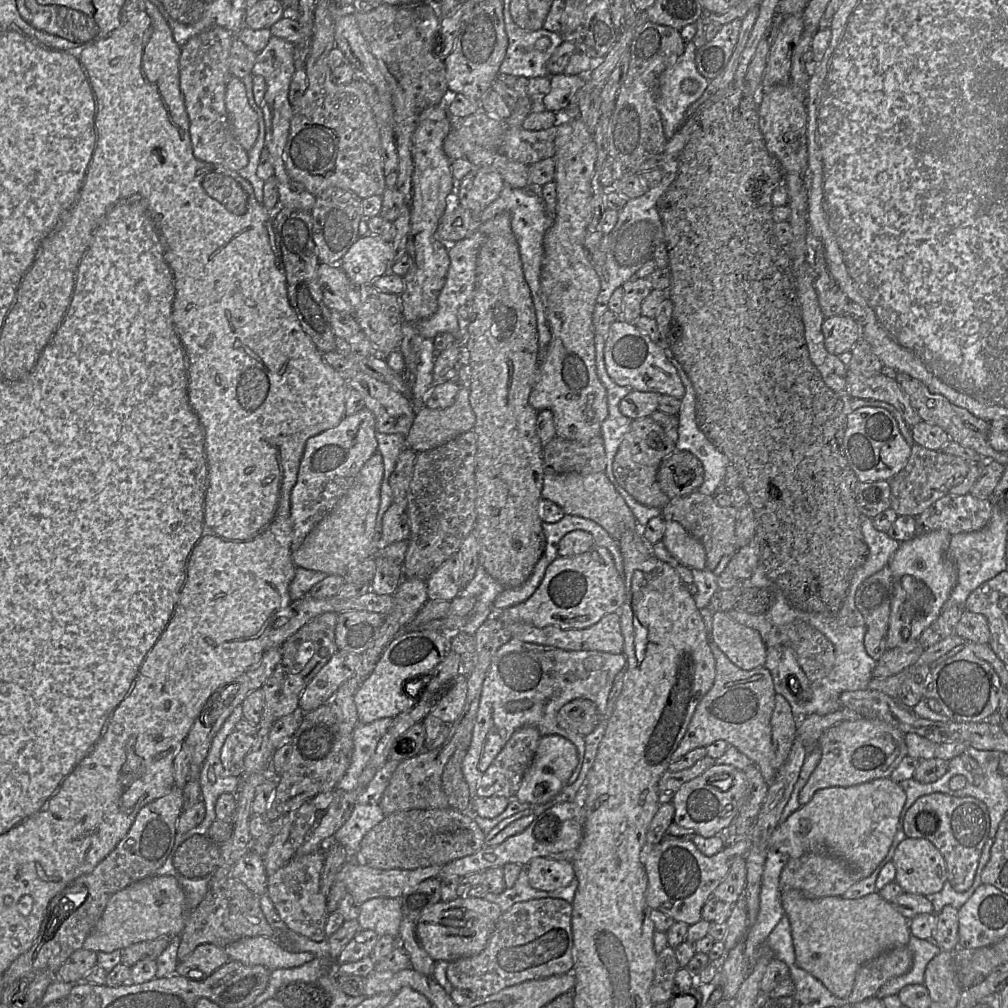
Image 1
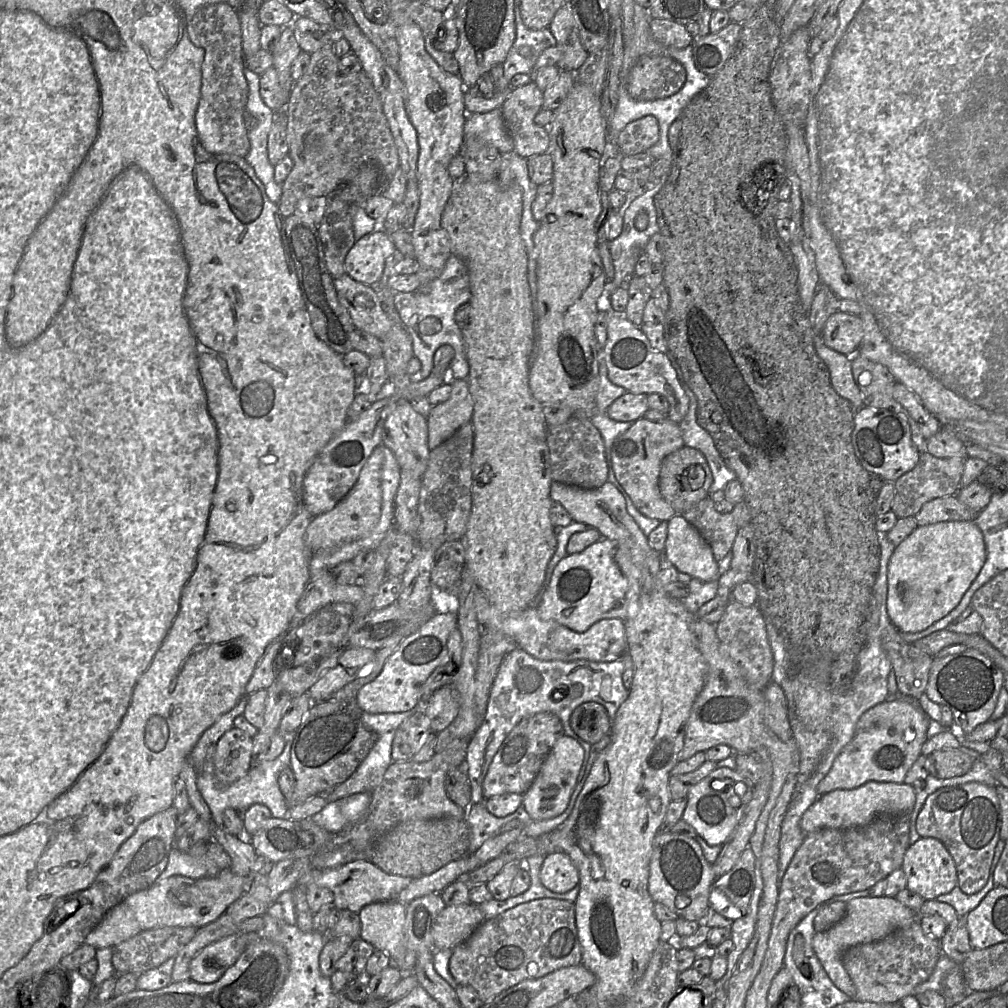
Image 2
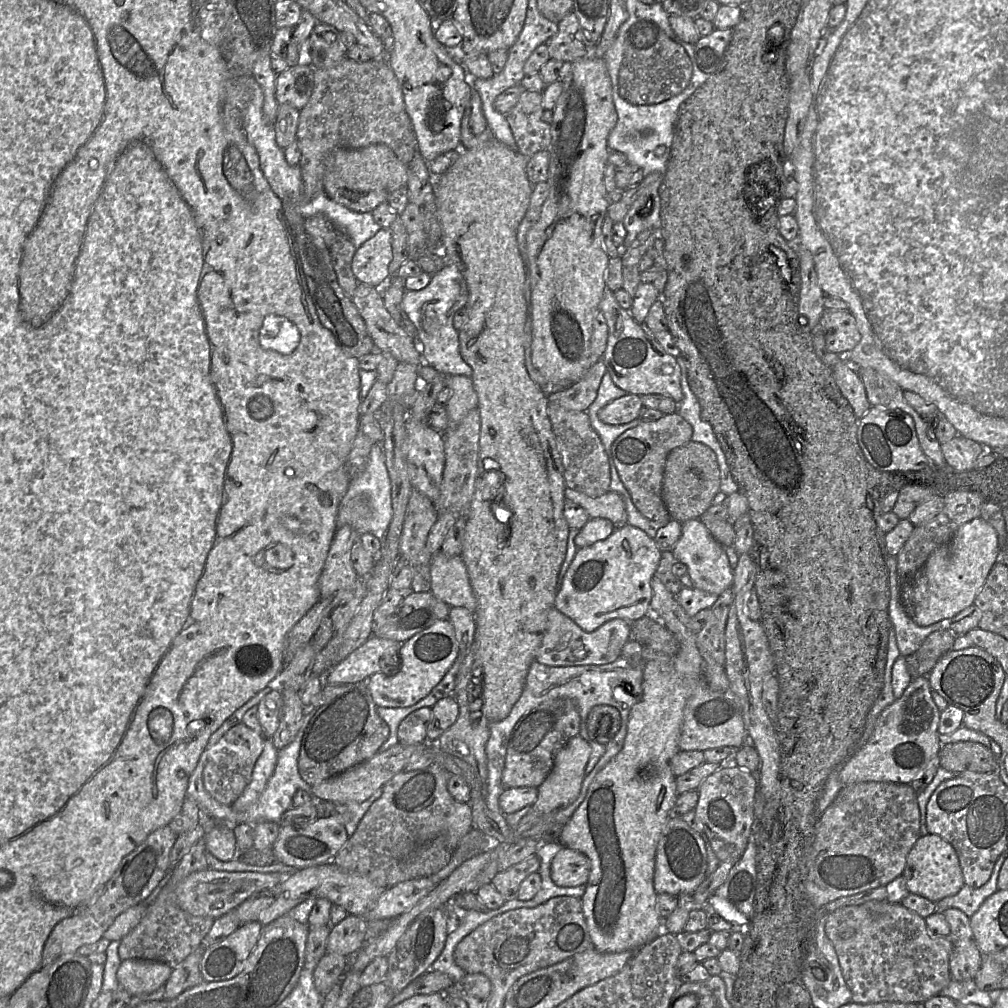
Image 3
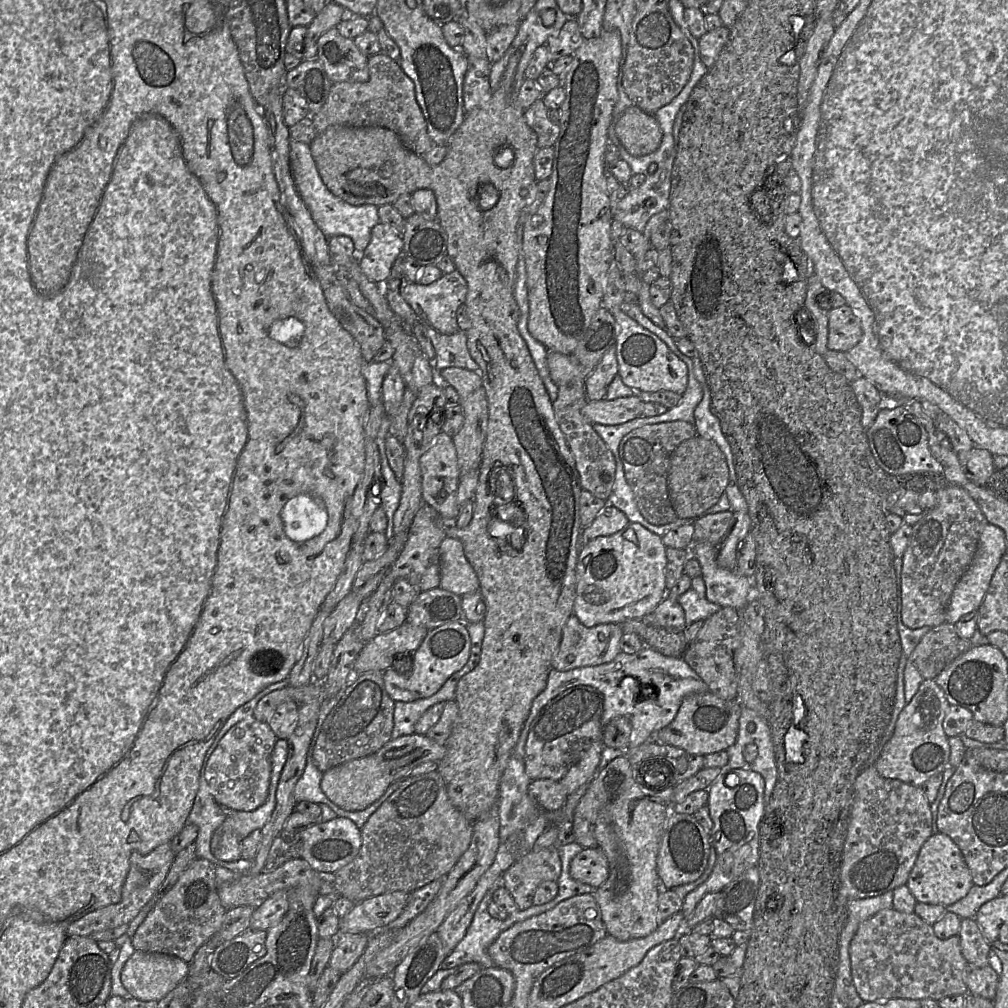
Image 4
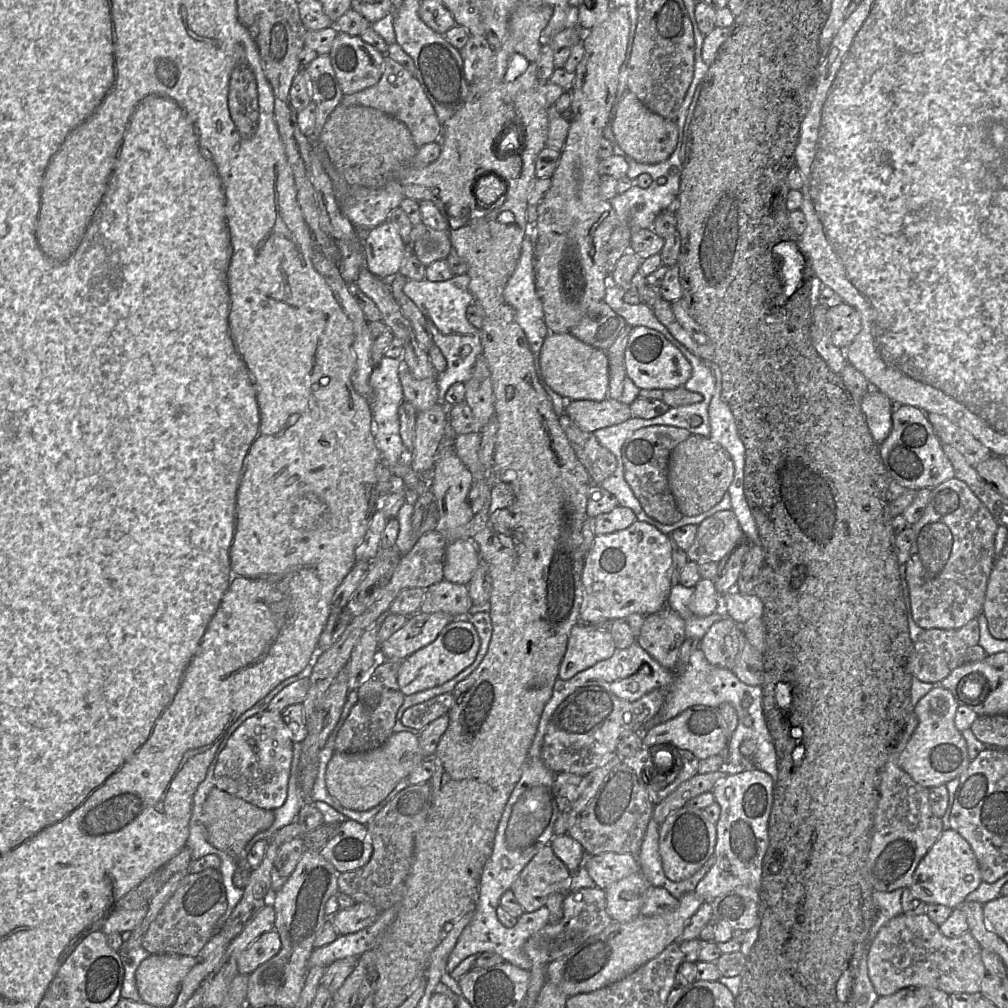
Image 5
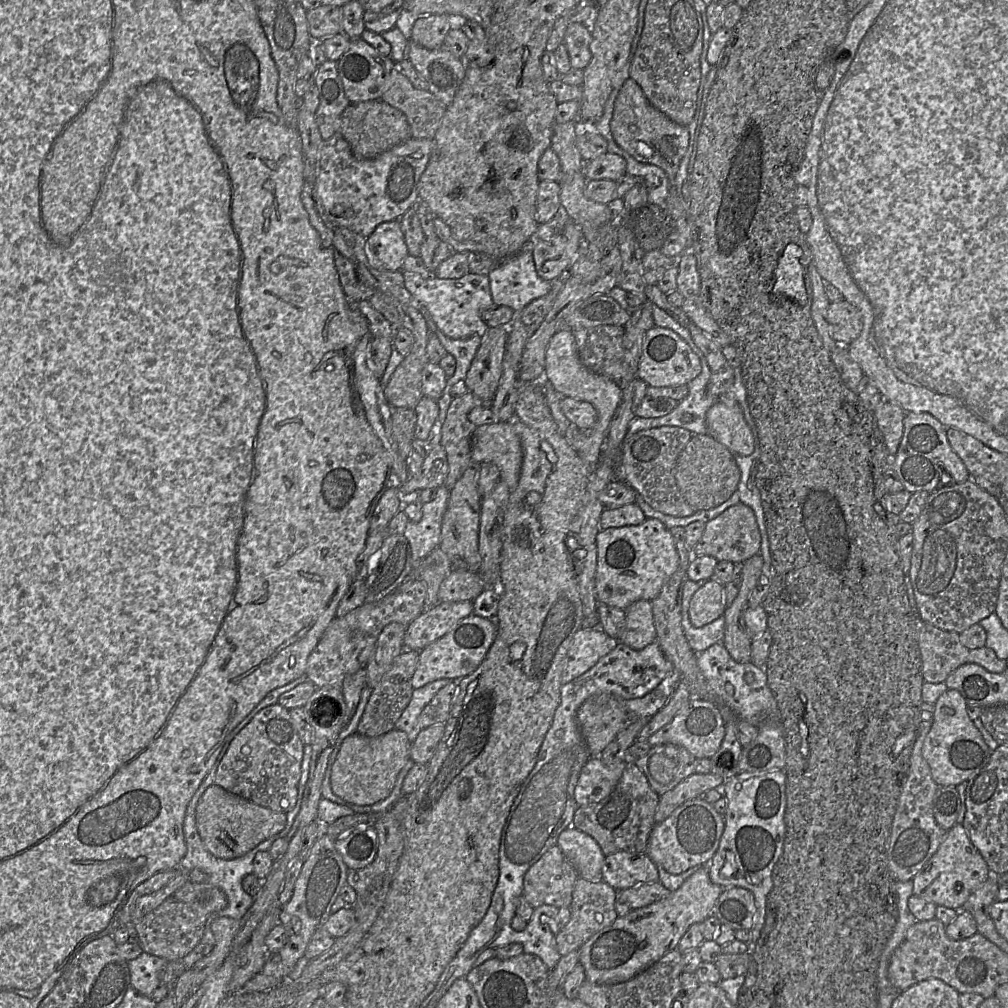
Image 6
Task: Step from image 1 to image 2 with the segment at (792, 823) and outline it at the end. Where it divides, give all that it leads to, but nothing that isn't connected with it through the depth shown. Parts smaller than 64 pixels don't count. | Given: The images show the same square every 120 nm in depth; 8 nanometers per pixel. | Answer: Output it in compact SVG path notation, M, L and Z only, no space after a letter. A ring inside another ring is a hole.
M869 781L857 788L836 789L819 796L802 815L800 828L807 835L823 828L864 826L881 814L909 815L914 804L915 790L910 784Z

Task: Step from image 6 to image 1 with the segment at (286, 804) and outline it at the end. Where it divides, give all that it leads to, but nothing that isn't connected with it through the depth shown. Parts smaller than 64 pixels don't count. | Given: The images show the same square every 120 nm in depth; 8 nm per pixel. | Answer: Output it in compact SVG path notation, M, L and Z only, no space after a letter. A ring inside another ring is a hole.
M234 730L225 739L220 752L220 761L226 773L240 777L244 771L244 758L253 746L255 736Z

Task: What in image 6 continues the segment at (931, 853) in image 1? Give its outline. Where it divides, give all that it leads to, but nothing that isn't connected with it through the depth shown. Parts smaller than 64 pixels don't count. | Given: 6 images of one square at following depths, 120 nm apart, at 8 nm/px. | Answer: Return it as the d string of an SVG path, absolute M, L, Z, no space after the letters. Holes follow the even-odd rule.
M961 823L945 833L937 851L912 878L913 894L955 910L961 910L970 894L991 876L990 869L972 844Z

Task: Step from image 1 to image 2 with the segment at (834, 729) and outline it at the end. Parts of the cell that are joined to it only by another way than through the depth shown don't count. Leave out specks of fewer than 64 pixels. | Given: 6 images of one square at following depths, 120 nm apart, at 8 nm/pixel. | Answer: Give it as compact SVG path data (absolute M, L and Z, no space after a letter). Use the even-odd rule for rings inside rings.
M900 697L868 709L858 719L851 741L817 785L818 795L836 789L857 788L869 781L903 783L906 773L921 755L931 722L914 698Z

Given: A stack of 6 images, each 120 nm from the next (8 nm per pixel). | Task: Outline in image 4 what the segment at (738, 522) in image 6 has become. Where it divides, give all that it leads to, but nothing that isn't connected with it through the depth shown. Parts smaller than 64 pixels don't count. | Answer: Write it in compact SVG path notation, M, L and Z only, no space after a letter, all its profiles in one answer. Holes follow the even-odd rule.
M729 511L703 514L694 523L694 542L720 546L734 523L734 513Z

